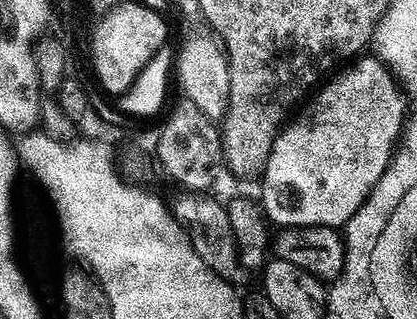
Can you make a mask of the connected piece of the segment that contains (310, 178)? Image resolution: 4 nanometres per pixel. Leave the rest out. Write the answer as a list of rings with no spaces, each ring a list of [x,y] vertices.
[[[359,57],[342,68],[347,68],[347,70],[339,69],[329,79],[331,82],[326,87],[323,85],[301,107],[302,115],[294,123],[291,121],[283,125],[278,135],[274,137],[272,152],[260,175],[260,183],[262,182],[260,206],[265,217],[273,225],[275,222],[275,227],[345,227],[346,221],[362,207],[364,200],[370,196],[380,176],[384,176],[386,165],[390,163],[396,141],[400,136],[398,100],[386,80],[388,79],[387,71],[373,57],[370,57],[371,59],[366,57]]]

